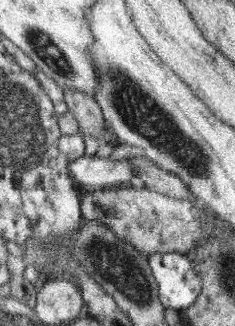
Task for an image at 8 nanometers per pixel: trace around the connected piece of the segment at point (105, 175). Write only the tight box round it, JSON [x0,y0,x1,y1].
[69,155,133,192]

